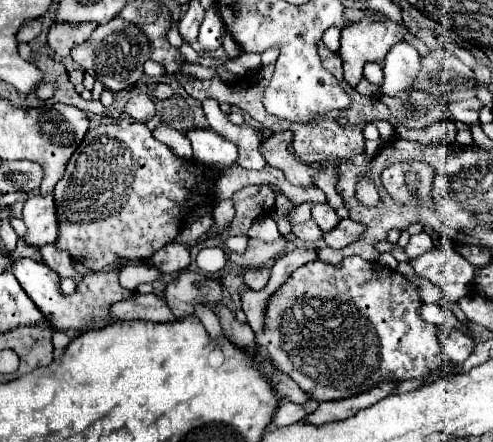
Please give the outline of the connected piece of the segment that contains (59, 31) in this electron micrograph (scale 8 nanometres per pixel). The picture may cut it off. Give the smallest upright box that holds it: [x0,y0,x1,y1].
[48,23,96,55]

